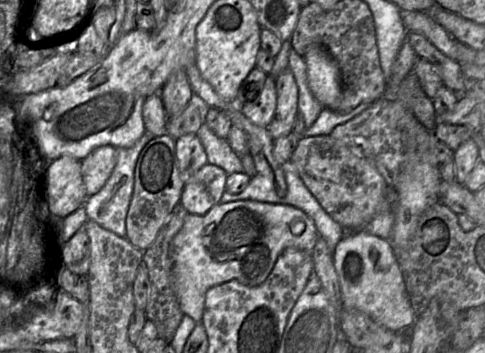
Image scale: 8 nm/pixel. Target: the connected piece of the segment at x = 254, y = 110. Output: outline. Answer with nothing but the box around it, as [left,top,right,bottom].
[242,75,277,128]

